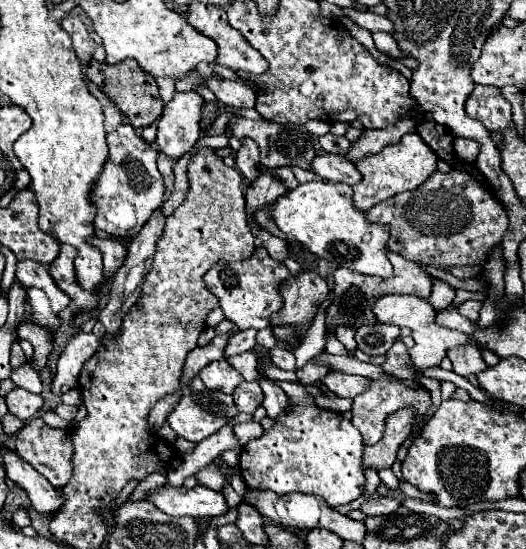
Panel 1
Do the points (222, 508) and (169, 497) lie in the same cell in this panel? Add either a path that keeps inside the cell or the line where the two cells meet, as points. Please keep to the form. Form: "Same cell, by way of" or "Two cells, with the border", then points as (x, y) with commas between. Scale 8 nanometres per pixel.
Same cell, by way of (205, 507), (178, 498)

